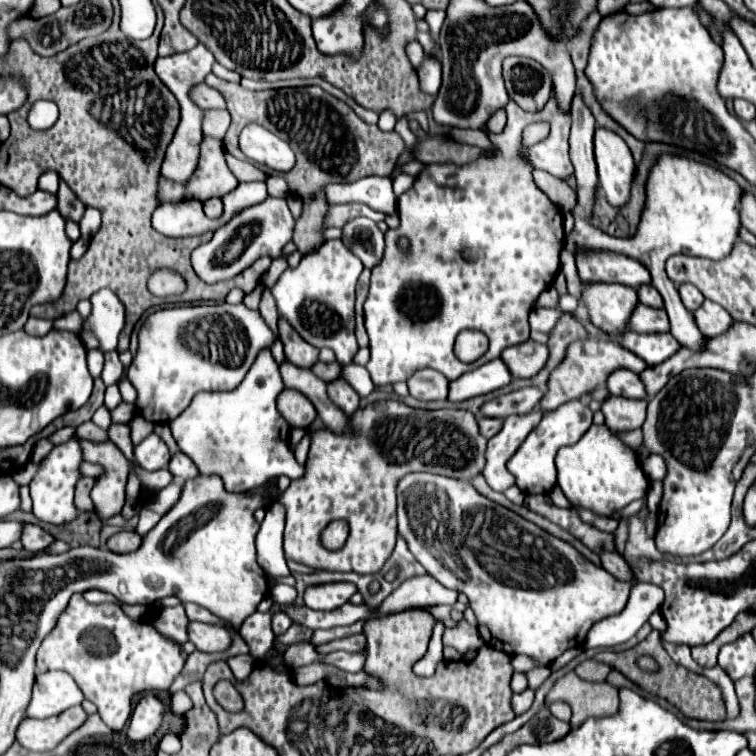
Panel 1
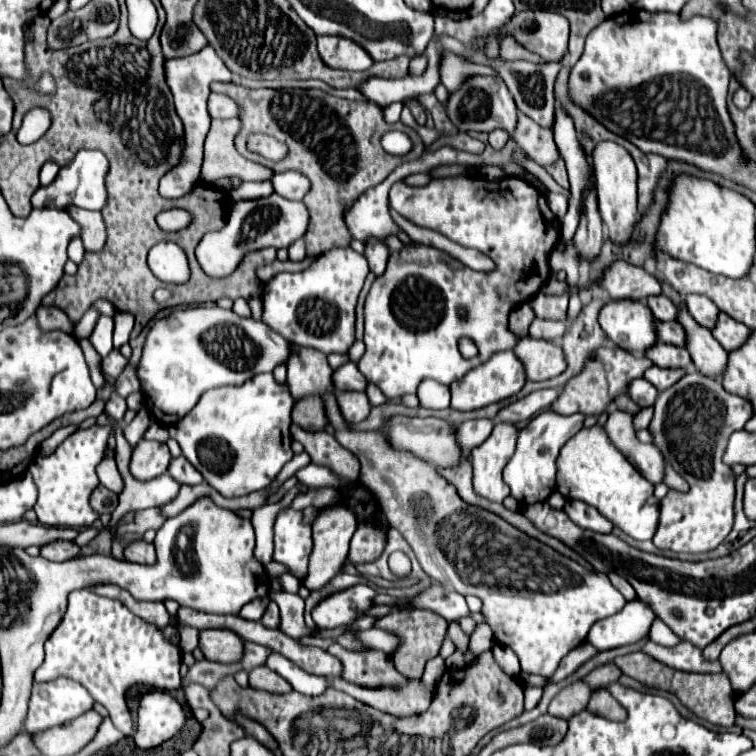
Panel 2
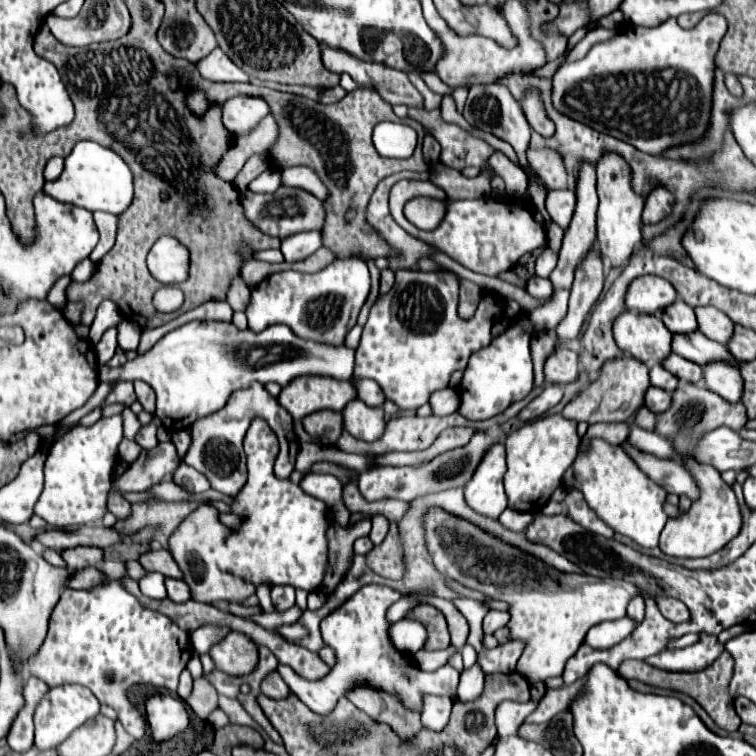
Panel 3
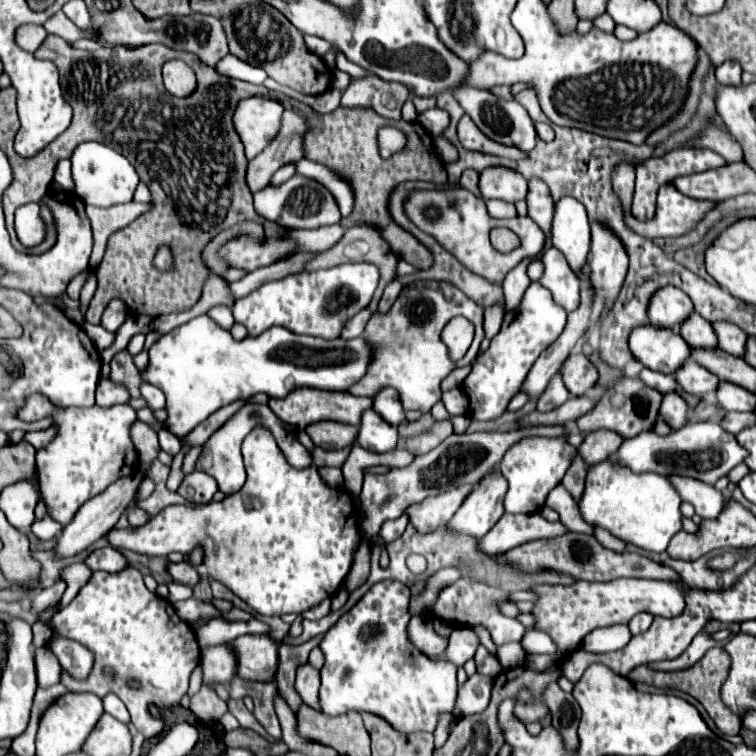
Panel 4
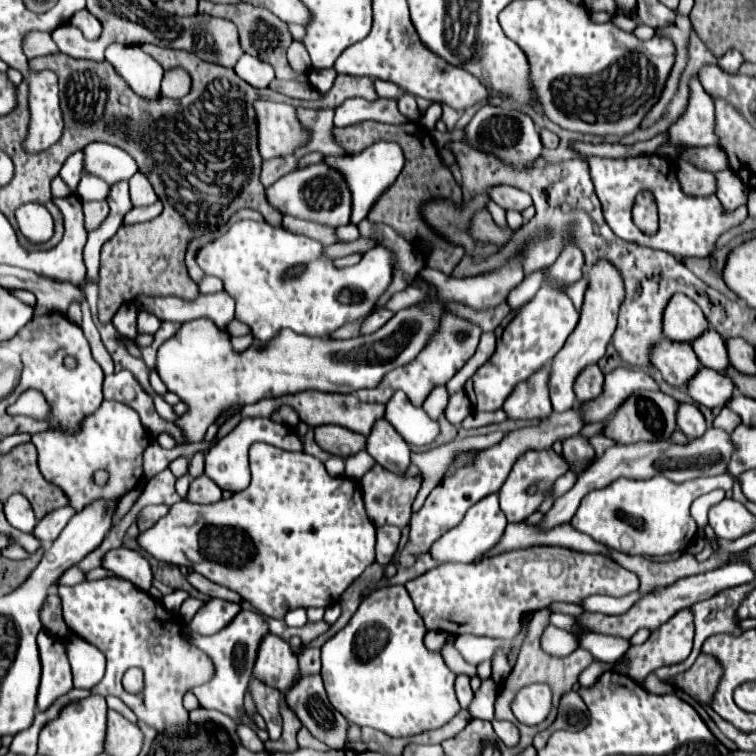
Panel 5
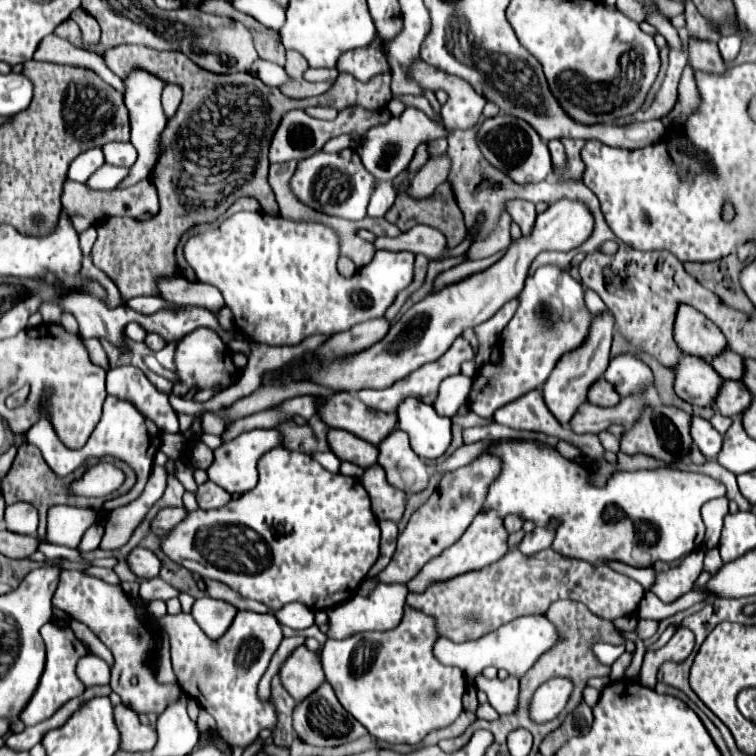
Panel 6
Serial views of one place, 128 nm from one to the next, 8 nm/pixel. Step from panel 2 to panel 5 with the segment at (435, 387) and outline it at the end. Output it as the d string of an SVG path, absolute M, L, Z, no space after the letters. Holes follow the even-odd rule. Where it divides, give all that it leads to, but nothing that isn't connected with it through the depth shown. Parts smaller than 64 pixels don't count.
M456 392L448 400L448 408L446 408L444 416L448 418L448 422L452 422L454 426L458 426L470 412L472 412L472 406L470 406L468 396L464 392Z

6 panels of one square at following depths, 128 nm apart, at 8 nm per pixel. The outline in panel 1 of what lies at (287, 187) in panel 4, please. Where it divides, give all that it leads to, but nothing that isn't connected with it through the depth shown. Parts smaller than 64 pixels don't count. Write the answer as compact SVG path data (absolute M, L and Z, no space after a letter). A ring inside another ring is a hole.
M266 198L262 204L246 208L244 212L234 216L232 222L216 230L210 242L200 244L192 252L192 266L196 274L208 284L230 280L262 256L278 258L282 254L282 248L292 240L294 224L296 222L284 198Z

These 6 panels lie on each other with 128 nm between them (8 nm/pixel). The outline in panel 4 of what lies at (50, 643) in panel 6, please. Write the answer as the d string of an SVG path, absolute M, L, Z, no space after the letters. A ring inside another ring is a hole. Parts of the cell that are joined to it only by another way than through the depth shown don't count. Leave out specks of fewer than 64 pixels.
M44 648L36 650L36 672L38 672L38 684L40 686L52 686L60 680L60 662L56 656Z

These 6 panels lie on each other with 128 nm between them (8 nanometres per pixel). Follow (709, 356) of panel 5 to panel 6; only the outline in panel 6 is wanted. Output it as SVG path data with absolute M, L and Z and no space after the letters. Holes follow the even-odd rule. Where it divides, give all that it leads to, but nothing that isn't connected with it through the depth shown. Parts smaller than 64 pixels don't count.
M724 350L724 352L720 352L720 356L712 356L708 360L708 364L722 378L730 378L730 380L740 380L742 372L744 372L744 360L742 360L742 356L738 356L732 350Z

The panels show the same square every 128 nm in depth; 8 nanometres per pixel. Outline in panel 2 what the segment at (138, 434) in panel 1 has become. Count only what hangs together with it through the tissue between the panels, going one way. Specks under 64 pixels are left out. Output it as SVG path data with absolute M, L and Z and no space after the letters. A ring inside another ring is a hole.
M152 422L148 426L148 430L144 432L144 440L156 440L156 442L166 442L170 436L168 436L168 430L166 426L158 424L158 422Z

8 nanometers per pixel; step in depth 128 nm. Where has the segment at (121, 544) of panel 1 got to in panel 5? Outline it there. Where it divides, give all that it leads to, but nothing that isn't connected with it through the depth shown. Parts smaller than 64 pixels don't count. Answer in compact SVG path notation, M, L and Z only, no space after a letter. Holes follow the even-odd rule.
M188 572L186 574L186 580L202 594L210 596L210 598L224 598L224 600L230 600L230 602L240 602L240 596L236 596L236 592L224 588L224 586L218 586L214 582L210 582L208 578L200 576L198 572Z

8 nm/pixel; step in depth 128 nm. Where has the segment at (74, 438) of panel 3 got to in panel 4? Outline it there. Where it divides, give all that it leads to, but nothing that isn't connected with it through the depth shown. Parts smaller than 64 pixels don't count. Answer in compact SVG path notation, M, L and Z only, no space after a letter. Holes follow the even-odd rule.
M30 396L24 408L18 412L22 420L40 420L52 416L54 424L60 424L56 440L46 448L36 452L36 468L40 476L40 492L48 510L48 516L62 526L68 526L78 508L104 492L120 476L130 476L138 470L138 454L130 440L130 424L136 420L136 410L128 404L116 404L112 408L68 408L60 410L50 404L44 396ZM132 454L132 464L126 462L126 456Z

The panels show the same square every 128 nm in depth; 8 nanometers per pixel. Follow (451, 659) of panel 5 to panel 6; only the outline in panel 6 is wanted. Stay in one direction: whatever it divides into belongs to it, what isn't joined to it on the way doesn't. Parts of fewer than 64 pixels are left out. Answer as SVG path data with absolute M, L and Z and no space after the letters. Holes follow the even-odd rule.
M482 674L476 676L476 688L484 690L490 698L490 704L498 714L508 714L516 710L518 704L518 680L508 676L506 680L488 680Z

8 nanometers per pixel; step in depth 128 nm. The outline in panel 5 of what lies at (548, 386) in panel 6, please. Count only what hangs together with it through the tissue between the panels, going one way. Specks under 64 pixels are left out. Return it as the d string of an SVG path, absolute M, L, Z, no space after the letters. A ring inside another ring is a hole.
M598 260L590 270L588 270L588 292L584 294L584 304L580 310L580 320L576 324L576 332L572 332L562 346L562 350L556 354L556 358L550 364L550 400L552 400L552 410L554 412L564 412L570 410L576 402L572 384L576 376L580 374L580 368L586 368L588 364L598 362L606 346L614 334L616 328L616 318L618 318L618 308L624 300L624 280L622 274L614 264L608 260Z

